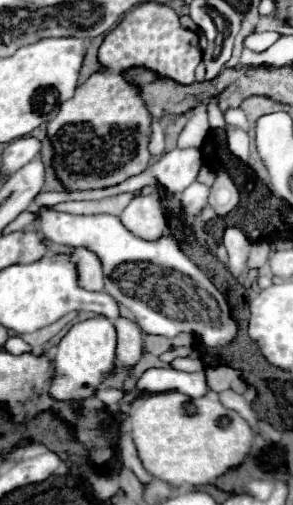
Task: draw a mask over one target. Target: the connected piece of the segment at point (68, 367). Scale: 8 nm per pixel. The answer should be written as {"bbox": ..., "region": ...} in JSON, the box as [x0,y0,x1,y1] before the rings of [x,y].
{"bbox":[50,317,116,403],"region":[[[92,317],[84,323],[76,323],[68,335],[60,341],[58,349],[56,349],[56,377],[52,381],[52,387],[50,387],[50,395],[56,397],[56,399],[64,399],[64,401],[72,401],[72,399],[78,399],[80,403],[84,399],[88,399],[94,389],[98,387],[98,383],[104,379],[104,375],[114,367],[114,351],[116,351],[116,329],[112,325],[110,319],[106,317]]]}

